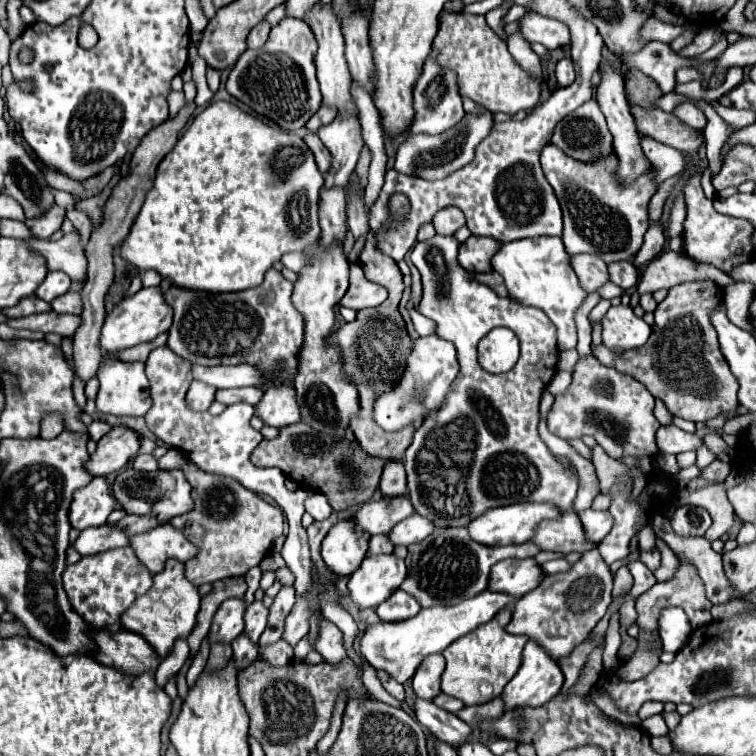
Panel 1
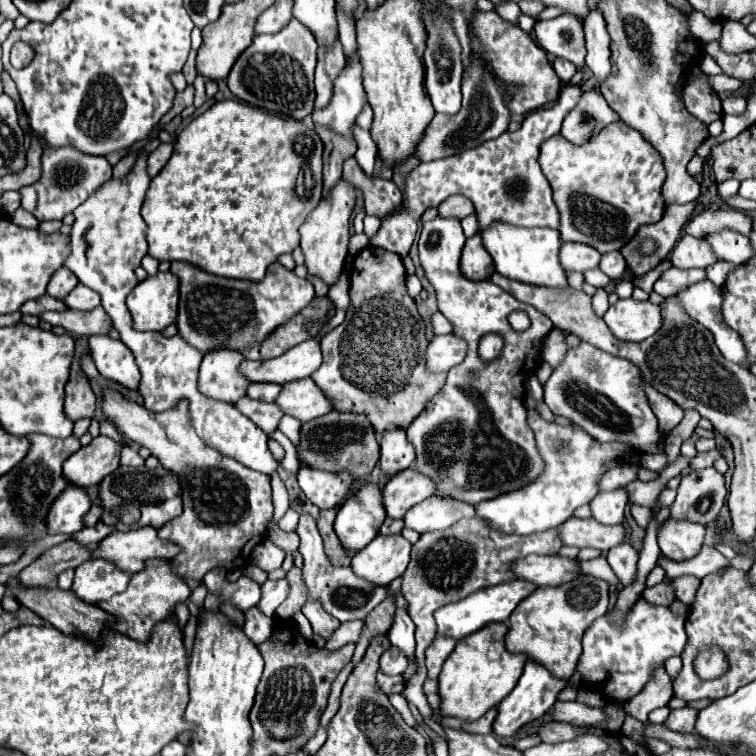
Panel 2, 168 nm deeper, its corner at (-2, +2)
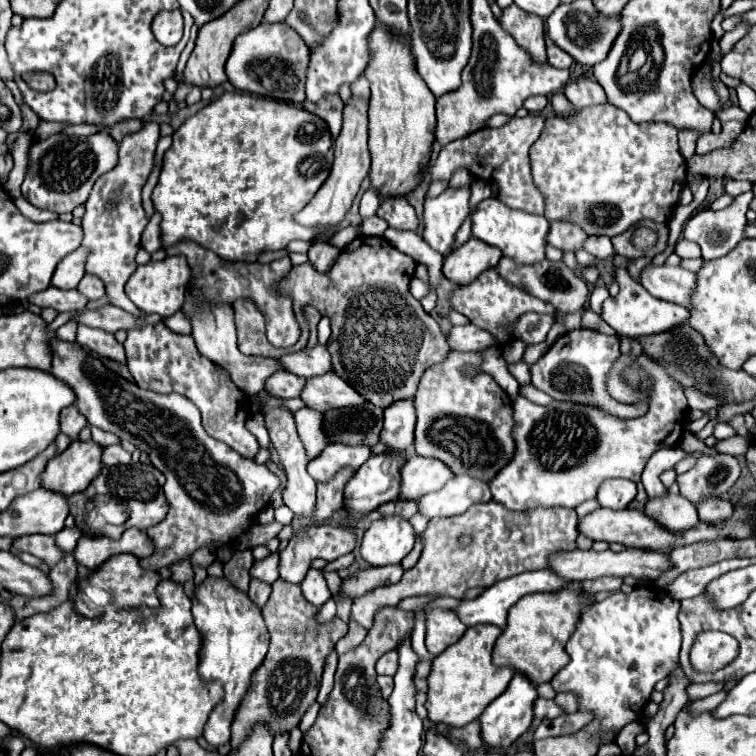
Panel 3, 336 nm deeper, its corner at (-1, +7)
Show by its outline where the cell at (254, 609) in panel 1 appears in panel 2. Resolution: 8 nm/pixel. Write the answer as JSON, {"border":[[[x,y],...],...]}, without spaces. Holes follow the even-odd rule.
{"border":[[[280,579],[280,581],[266,581],[262,585],[262,599],[258,603],[258,609],[266,615],[266,617],[274,617],[276,613],[276,607],[286,599],[288,595],[288,583],[286,579]]]}

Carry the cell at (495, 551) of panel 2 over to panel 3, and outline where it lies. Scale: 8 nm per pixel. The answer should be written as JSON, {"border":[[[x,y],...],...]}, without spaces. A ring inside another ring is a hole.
{"border":[[[495,500],[475,504],[459,516],[435,518],[423,532],[425,548],[419,562],[411,570],[405,570],[399,584],[375,588],[375,592],[355,600],[351,616],[369,630],[379,608],[397,606],[403,598],[425,594],[463,598],[469,588],[487,588],[525,570],[547,568],[547,556],[551,556],[551,552],[577,548],[577,524],[579,516],[571,508],[535,508],[535,512],[507,512],[507,508],[503,508],[503,504]],[[463,534],[473,536],[473,542],[469,546],[459,544],[459,536]]]}

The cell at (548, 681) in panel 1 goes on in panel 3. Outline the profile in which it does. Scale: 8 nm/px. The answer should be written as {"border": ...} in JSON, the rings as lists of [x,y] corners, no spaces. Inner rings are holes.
{"border":[[[515,674],[507,686],[507,690],[493,700],[491,706],[485,708],[485,712],[479,716],[481,724],[481,738],[489,748],[509,748],[523,732],[529,730],[533,720],[533,700],[537,698],[535,686],[521,674]]]}

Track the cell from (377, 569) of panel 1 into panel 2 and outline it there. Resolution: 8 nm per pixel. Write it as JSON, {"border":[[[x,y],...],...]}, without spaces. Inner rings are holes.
{"border":[[[378,535],[376,541],[352,557],[352,569],[358,577],[372,581],[372,585],[390,585],[406,571],[410,549],[412,545],[402,535]]]}

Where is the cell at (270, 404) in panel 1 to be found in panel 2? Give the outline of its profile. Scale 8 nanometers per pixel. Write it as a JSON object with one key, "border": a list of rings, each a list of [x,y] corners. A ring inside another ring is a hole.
{"border":[[[310,377],[304,381],[292,381],[282,385],[276,405],[282,409],[284,415],[296,417],[302,423],[332,411],[332,405],[324,397],[322,389]]]}

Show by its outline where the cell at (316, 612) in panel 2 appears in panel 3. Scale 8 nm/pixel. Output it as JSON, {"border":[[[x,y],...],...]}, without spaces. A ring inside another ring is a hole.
{"border":[[[309,568],[307,576],[299,582],[299,586],[303,590],[303,596],[315,606],[323,606],[331,598],[331,592],[329,592],[325,576],[323,576],[323,570]]]}

